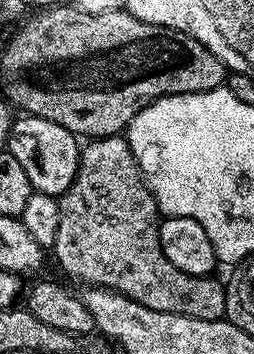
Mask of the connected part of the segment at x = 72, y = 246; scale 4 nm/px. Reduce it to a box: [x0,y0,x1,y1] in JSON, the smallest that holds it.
[54,136,226,320]

